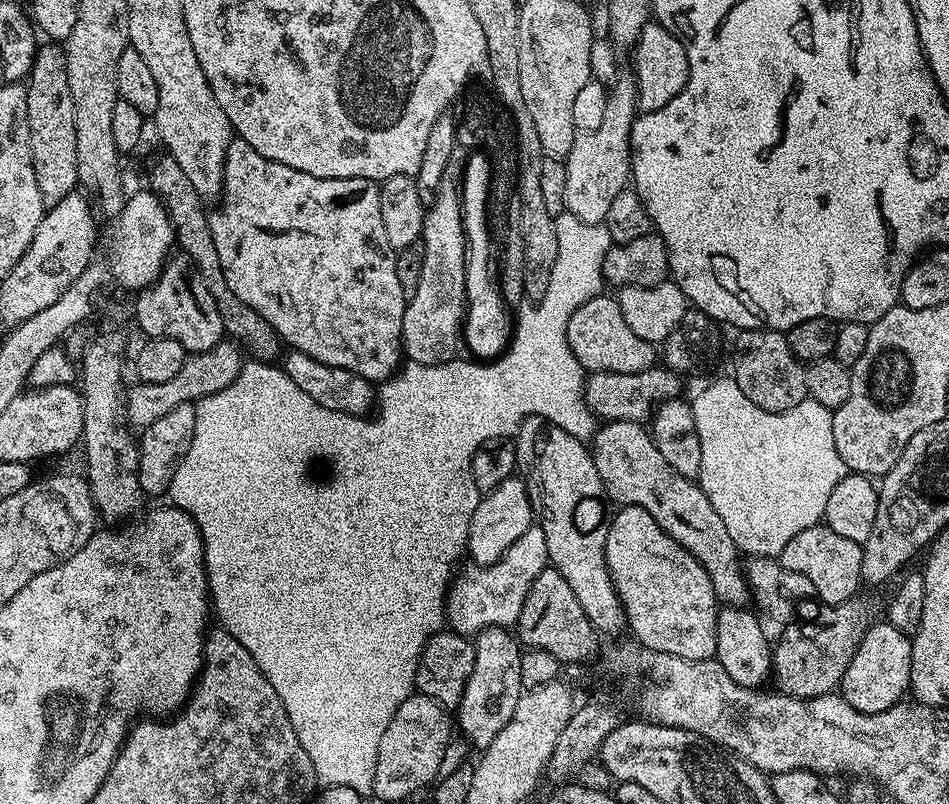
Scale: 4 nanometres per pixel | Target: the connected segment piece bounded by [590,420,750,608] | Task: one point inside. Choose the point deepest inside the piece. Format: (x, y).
(631, 467)

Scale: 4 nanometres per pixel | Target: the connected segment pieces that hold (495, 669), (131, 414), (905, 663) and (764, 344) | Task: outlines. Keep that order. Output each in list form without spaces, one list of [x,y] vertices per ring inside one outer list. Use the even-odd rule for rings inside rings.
[[[484,628],[476,633],[474,643],[474,670],[460,699],[458,728],[464,731],[463,739],[473,749],[483,750],[494,742],[494,738],[498,738],[498,730],[502,730],[510,718],[514,718],[514,706],[518,706],[520,693],[525,691],[520,657],[522,645],[511,631],[504,628]]]
[[[221,342],[205,352],[191,353],[188,361],[182,366],[182,370],[178,370],[178,374],[174,374],[174,378],[170,378],[167,382],[133,383],[133,388],[131,385],[126,392],[127,423],[133,429],[143,430],[149,428],[158,418],[162,418],[162,414],[170,414],[174,406],[190,404],[201,400],[204,396],[216,394],[240,373],[241,363],[240,345],[235,342]]]
[[[873,622],[866,630],[846,674],[840,680],[839,691],[862,714],[878,714],[901,703],[909,691],[912,641],[909,633],[898,630],[886,622]]]
[[[749,328],[741,331],[732,356],[731,375],[738,382],[738,390],[767,412],[785,412],[798,402],[809,399],[808,370],[804,361],[794,355],[783,331],[771,328]]]

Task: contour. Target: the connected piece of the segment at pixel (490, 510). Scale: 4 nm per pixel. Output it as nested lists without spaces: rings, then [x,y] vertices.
[[[513,478],[494,486],[494,490],[483,493],[478,502],[478,510],[474,510],[474,518],[470,522],[467,555],[472,555],[471,563],[476,566],[497,564],[504,557],[506,550],[526,534],[526,530],[534,524],[534,505],[528,494],[528,486],[523,479]]]

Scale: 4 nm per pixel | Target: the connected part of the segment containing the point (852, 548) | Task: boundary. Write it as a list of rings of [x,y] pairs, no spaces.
[[[821,522],[802,530],[802,534],[794,534],[778,559],[786,570],[797,571],[814,582],[815,599],[820,604],[841,604],[861,591],[863,557],[863,544],[850,542],[850,538],[842,538],[842,534],[834,534],[834,530]]]

